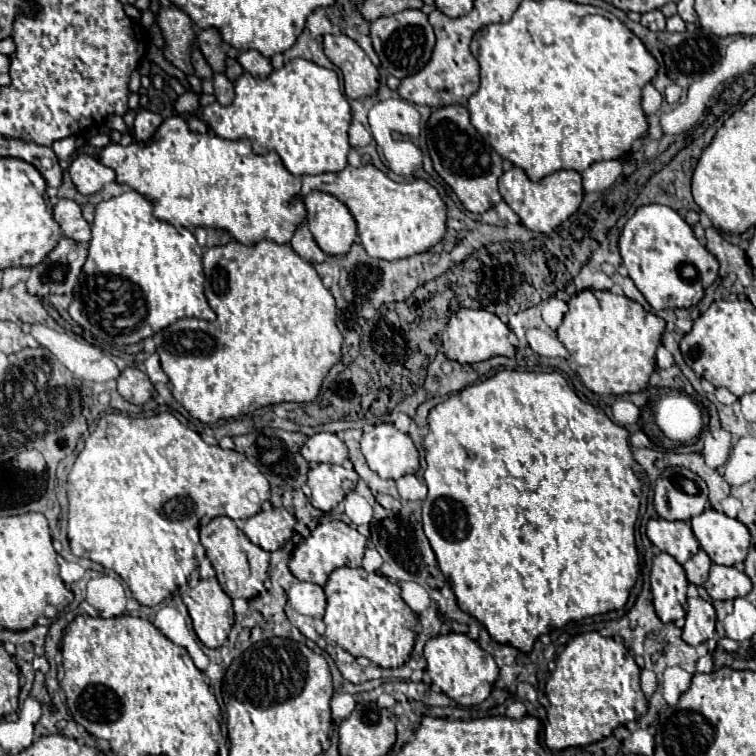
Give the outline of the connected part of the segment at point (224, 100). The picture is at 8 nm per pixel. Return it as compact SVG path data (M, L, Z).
M214 74L214 96L220 106L228 106L234 98L234 84L224 74Z

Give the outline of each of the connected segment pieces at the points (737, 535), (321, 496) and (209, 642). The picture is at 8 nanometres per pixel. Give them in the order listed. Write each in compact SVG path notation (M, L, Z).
M708 506L700 516L692 518L692 530L712 562L724 566L744 562L750 546L750 532L740 520Z
M312 464L308 472L308 486L312 490L312 506L322 512L334 510L342 498L358 484L358 474L352 466Z
M216 578L200 580L186 596L184 604L194 622L194 632L208 648L220 648L234 624L232 600Z

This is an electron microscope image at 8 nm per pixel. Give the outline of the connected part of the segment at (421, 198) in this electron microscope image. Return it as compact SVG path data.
M346 166L340 172L302 176L298 198L306 198L314 190L332 194L348 206L356 220L360 242L372 258L398 260L424 252L440 242L446 232L446 204L438 196L436 188L424 180L394 182L376 166Z

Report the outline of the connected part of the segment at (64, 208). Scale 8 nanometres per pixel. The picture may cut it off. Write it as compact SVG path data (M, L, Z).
M60 200L54 206L54 220L60 224L62 234L80 244L90 242L90 224L84 220L80 206L74 200Z

